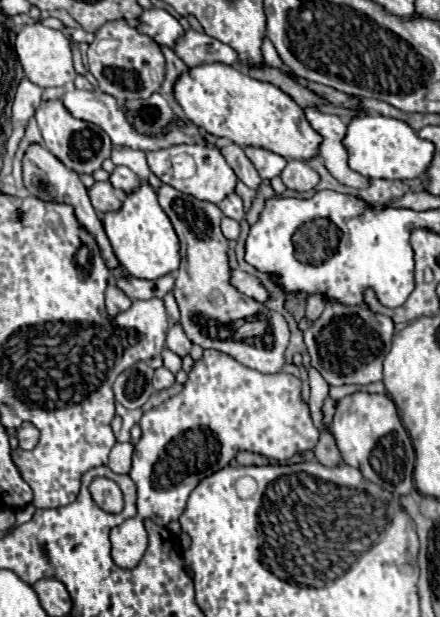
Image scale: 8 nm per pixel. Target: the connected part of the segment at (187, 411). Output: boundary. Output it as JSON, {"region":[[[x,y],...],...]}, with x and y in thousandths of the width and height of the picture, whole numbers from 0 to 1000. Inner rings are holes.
{"region":[[[464,567],[459,580],[445,583],[427,603],[427,616],[414,635],[327,668],[318,694],[323,710],[305,723],[295,775],[314,791],[314,836],[341,840],[364,853],[382,853],[386,846],[405,843],[423,827],[432,797],[468,771],[514,759],[541,733],[564,729],[641,749],[673,733],[714,729],[727,710],[727,700],[709,687],[700,655],[686,648],[686,619],[673,609],[650,603],[609,609],[545,590],[527,577],[495,567]]]}

